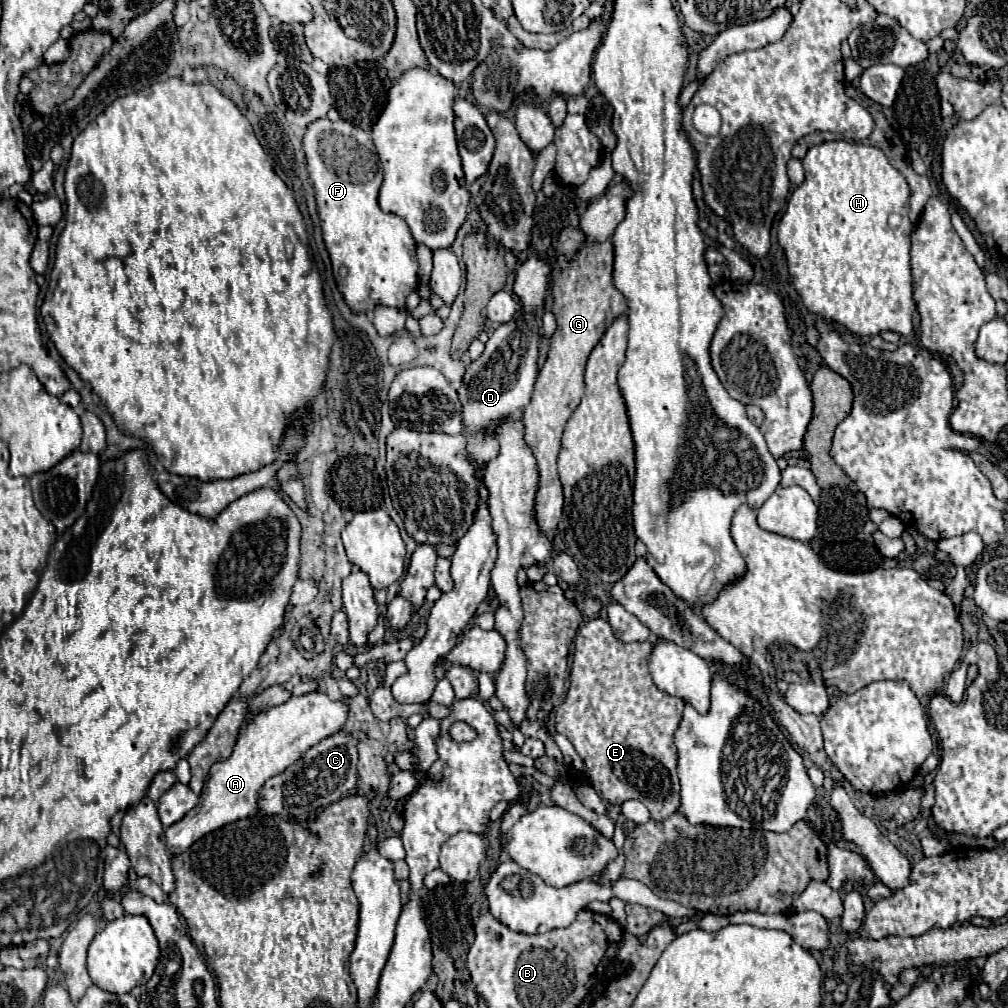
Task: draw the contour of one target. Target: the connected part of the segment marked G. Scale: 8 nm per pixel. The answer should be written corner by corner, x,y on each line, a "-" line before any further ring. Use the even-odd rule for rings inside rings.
567,228
559,236
557,260
553,268
553,306
557,332
551,338
549,354
539,370
531,404
523,410
521,422
525,426
525,444
531,448
539,468
539,488
535,516
541,532
555,528
563,512
563,488
557,474
557,456
561,450
563,428
583,398
585,362
597,346
611,322
627,312
627,300
611,282
613,272
613,244
587,244
579,228

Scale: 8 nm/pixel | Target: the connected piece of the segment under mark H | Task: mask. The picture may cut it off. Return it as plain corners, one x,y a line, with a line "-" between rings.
833,140
833,142
813,146
813,148
809,148
809,152
805,154
805,158
801,162
803,162
803,168
805,168
805,182
793,190
793,194
787,202
787,210
785,210
781,222
778,224
777,239
779,246
783,248
785,258
787,258
787,266
789,266
789,274
793,278
793,284
795,284
805,308
811,314
817,314
821,318
827,318
831,322
845,326
849,332
853,332
861,338
871,338
871,336
887,332
887,330
897,332
903,337
909,336
911,330
913,330
915,302
913,302
913,288
911,288
913,280
911,280
911,264
909,264
909,250
911,250
911,238
909,238
911,222
907,218
909,186
907,186
905,178
889,164
883,150
879,150
875,146
845,142
845,140

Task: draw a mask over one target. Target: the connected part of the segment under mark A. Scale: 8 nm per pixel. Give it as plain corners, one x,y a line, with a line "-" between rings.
309,692
299,698
289,698
285,704
265,708
253,718
249,718
239,730
231,756
215,762
209,770
209,780
205,782
205,788
199,794
197,808
193,808
193,812
187,812
181,822
171,824
163,830
161,838
169,848
169,854
181,854
201,836
255,814
259,788
271,776
281,774
295,760
299,760
307,748
339,732
345,720
347,706
343,702
329,700
329,696
323,692

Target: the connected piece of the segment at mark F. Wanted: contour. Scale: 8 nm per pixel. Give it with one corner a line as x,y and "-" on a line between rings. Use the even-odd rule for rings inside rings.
329,118
309,124
303,136
303,150
307,156
307,172
315,186
315,200
323,228
323,240
333,262
333,276
353,312
373,312
381,302
385,306
403,308
405,298
417,290
417,256
409,226
397,214
387,214
377,204
377,194
383,182
383,168
369,132
345,122
331,122

